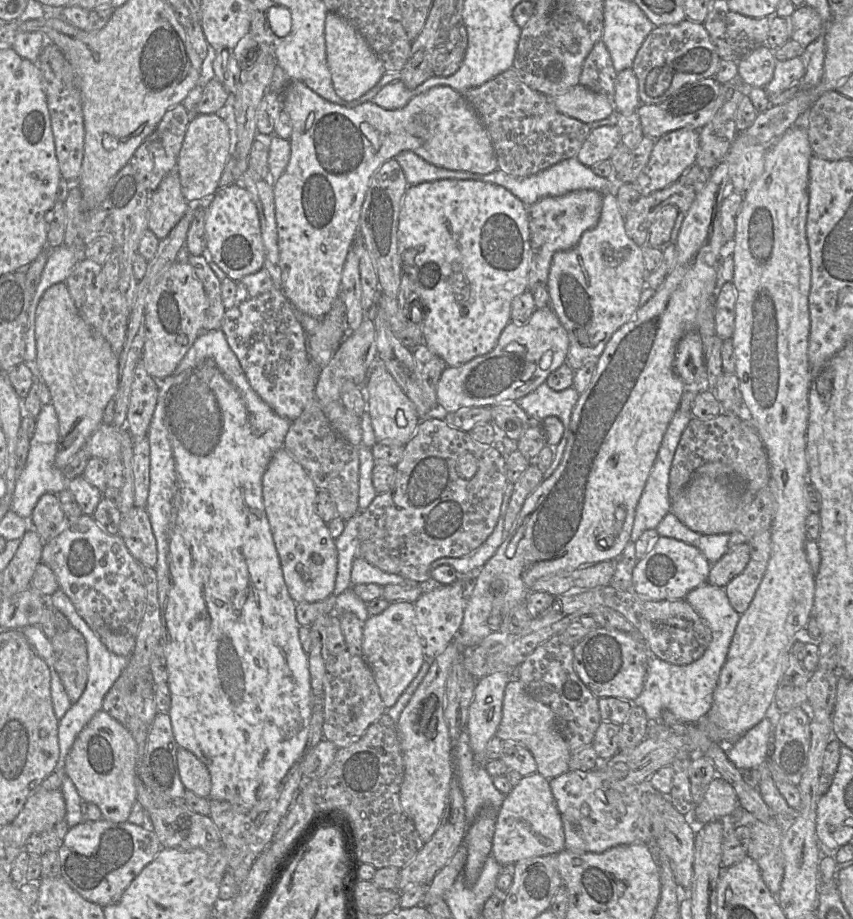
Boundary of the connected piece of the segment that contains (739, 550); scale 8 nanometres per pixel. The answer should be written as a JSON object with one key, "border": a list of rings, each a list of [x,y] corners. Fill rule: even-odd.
{"border":[[[748,543],[732,547],[711,566],[707,581],[713,586],[725,588],[732,579],[743,572],[749,560],[750,546]]]}

